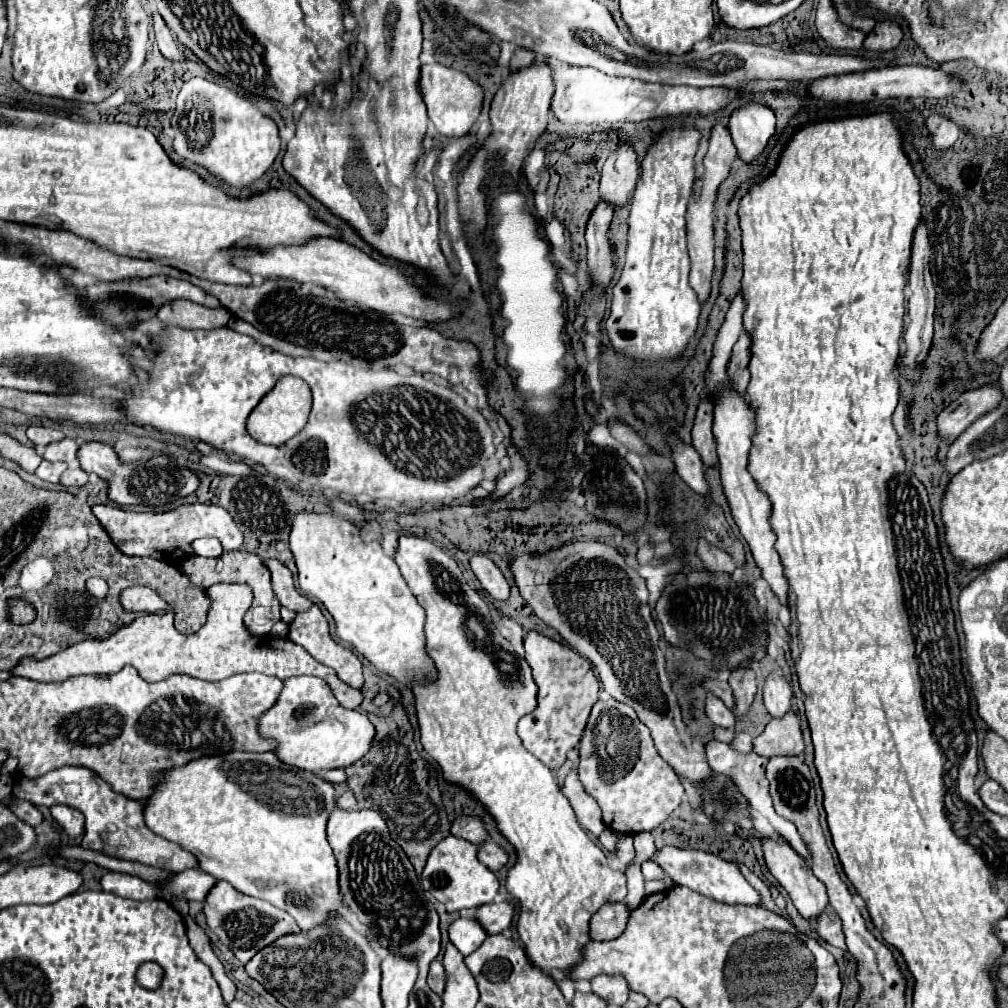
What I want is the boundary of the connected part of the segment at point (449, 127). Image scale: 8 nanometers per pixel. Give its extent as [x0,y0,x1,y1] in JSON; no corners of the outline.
[420,64,484,138]

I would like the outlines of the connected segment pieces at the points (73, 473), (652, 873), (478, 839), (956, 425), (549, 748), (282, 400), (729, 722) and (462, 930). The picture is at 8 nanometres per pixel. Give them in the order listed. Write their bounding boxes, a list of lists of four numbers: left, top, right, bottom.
[[60,468,88,486],[641,860,674,888],[450,816,488,844],[938,386,1002,440],[518,632,598,770],[246,376,312,444],[706,692,736,728],[450,918,486,954]]

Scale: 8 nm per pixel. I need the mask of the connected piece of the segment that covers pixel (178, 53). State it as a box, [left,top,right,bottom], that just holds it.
[160,38,186,60]

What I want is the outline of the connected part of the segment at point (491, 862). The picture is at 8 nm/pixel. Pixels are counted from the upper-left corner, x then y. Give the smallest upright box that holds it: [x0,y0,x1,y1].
[478,840,508,872]

